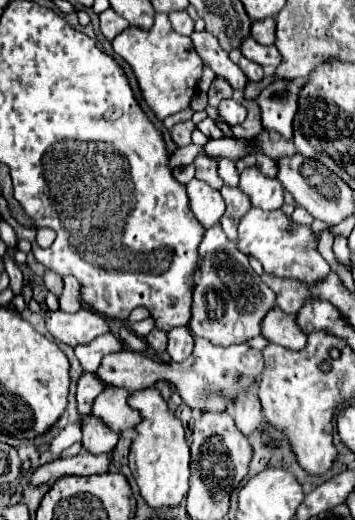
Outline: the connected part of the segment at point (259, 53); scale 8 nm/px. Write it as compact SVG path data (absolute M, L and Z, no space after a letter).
M250 36L242 40L240 52L246 58L254 60L256 64L260 64L260 66L272 66L272 68L276 68L280 64L280 60L282 60L282 56L280 56L280 52L278 52L276 46L262 46L262 44L254 42Z

